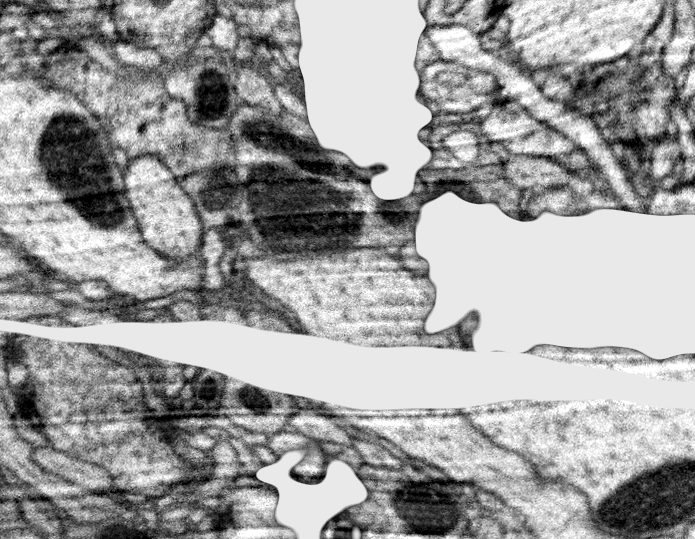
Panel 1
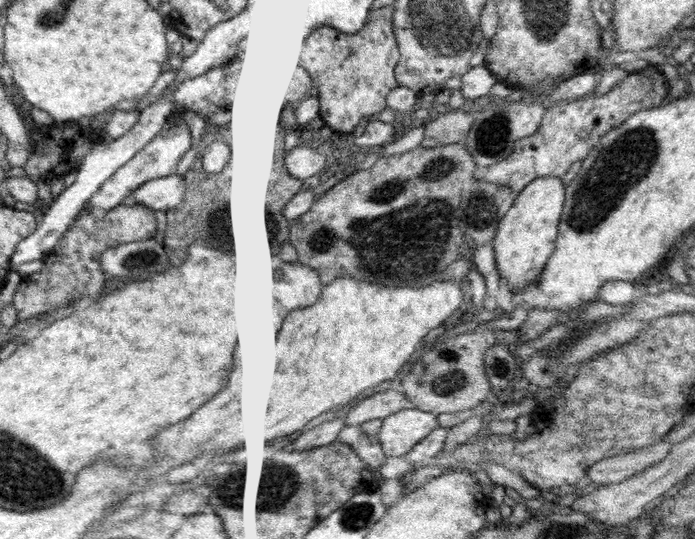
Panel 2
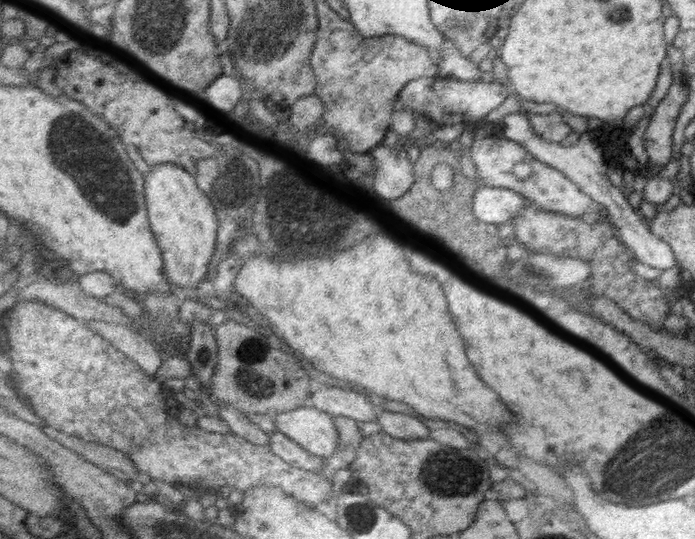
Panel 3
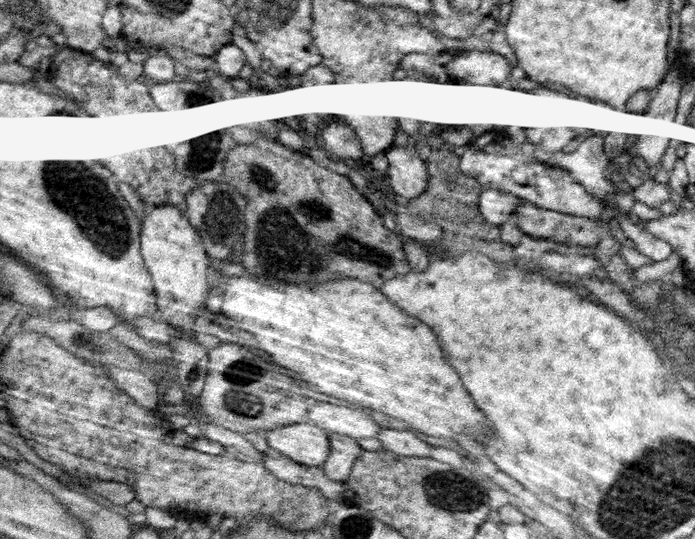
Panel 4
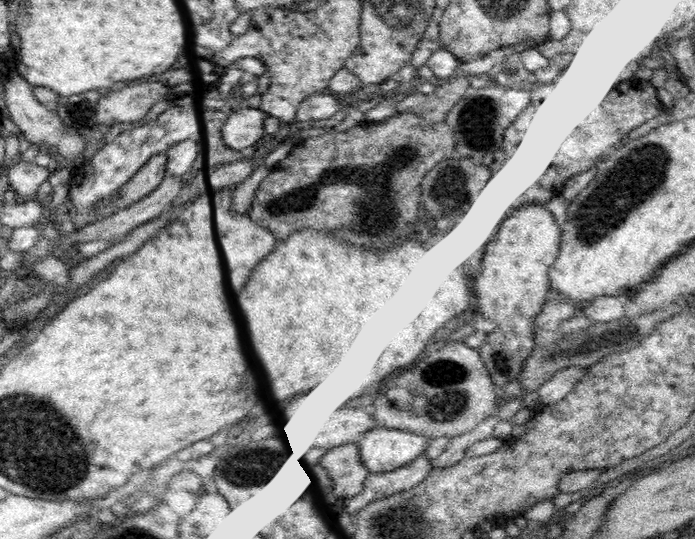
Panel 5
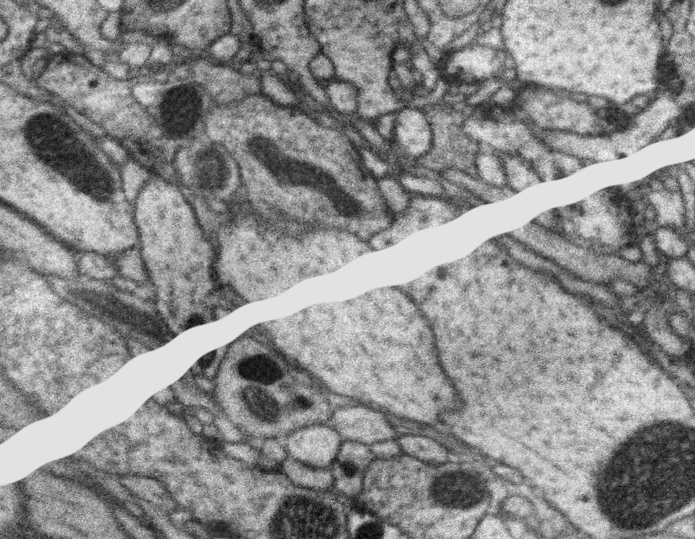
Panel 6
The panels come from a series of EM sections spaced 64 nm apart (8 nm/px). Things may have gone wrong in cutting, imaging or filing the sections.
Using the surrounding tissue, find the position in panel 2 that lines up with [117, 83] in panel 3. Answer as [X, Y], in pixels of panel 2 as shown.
[602, 96]

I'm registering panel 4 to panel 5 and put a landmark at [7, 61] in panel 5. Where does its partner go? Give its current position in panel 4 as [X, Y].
[679, 65]

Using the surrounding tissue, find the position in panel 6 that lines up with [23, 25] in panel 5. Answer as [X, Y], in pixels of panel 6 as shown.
[655, 32]

